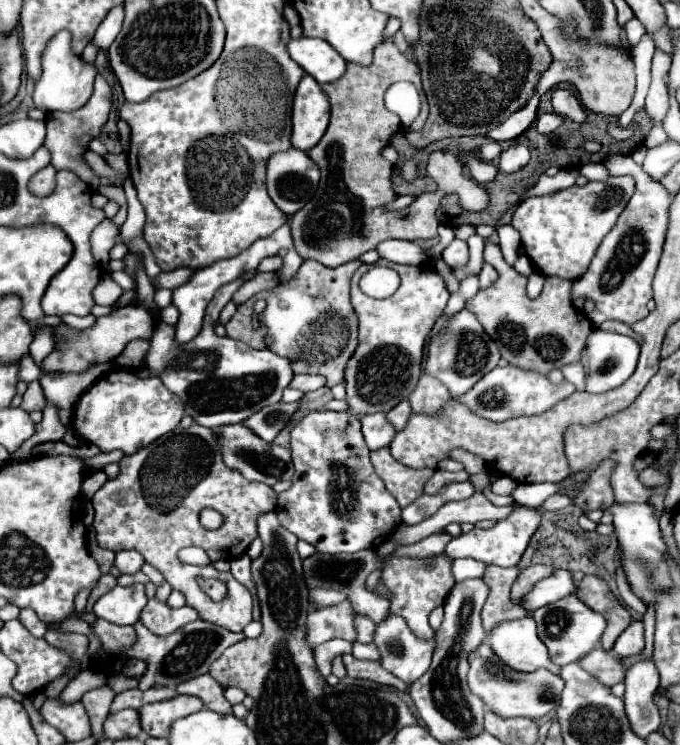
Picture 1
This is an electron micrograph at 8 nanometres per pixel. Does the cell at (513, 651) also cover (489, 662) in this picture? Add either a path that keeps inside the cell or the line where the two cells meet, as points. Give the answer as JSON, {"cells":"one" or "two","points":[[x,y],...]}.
{"cells":"two","points":[[487,641],[491,649],[497,654],[497,657],[505,665],[511,667],[511,669],[525,673],[530,673],[540,668],[547,668],[551,671]]}

